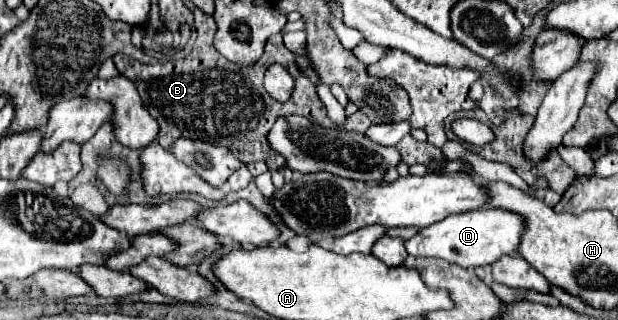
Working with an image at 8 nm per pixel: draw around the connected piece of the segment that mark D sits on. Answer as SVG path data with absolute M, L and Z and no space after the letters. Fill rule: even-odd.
M479 207L467 213L451 215L427 229L421 229L415 237L405 241L405 249L409 255L439 257L469 269L479 265L491 265L503 255L517 255L521 233L523 233L523 219L519 215L507 213L503 209Z

